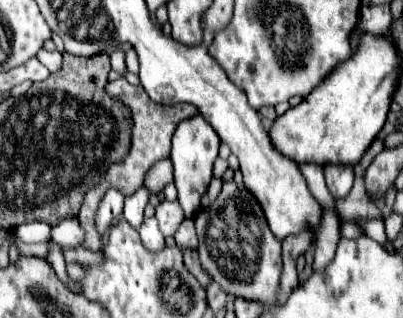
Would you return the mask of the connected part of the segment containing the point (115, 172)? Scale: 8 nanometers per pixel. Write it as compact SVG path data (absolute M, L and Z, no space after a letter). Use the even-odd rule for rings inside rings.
M119 78L115 82L107 82L105 86L107 94L111 98L117 98L121 100L129 110L131 110L131 120L133 120L133 130L131 130L131 150L129 154L125 156L123 162L117 162L113 166L109 166L109 170L105 172L103 180L95 186L91 186L85 194L85 200L83 200L83 206L81 206L81 212L79 212L79 224L81 228L85 230L85 236L83 236L83 248L87 250L101 250L101 240L99 240L99 234L95 232L95 226L93 226L93 216L95 216L95 210L97 210L97 204L99 204L99 198L103 198L105 190L107 188L117 188L119 192L123 194L133 194L137 188L143 186L143 176L145 172L157 162L157 160L163 160L163 158L169 158L169 150L171 150L171 136L177 128L177 124L185 118L191 118L195 116L199 110L193 106L193 104L173 104L173 106L165 106L165 104L157 104L153 102L147 92L141 88L141 86L131 86L125 78Z

